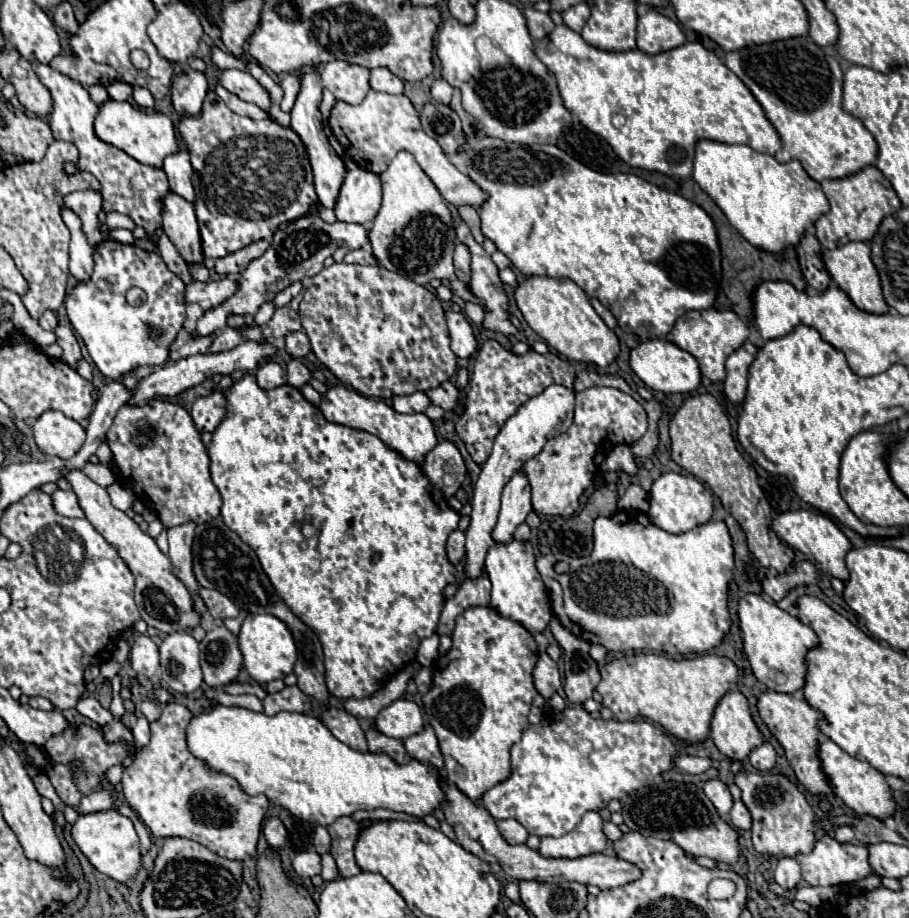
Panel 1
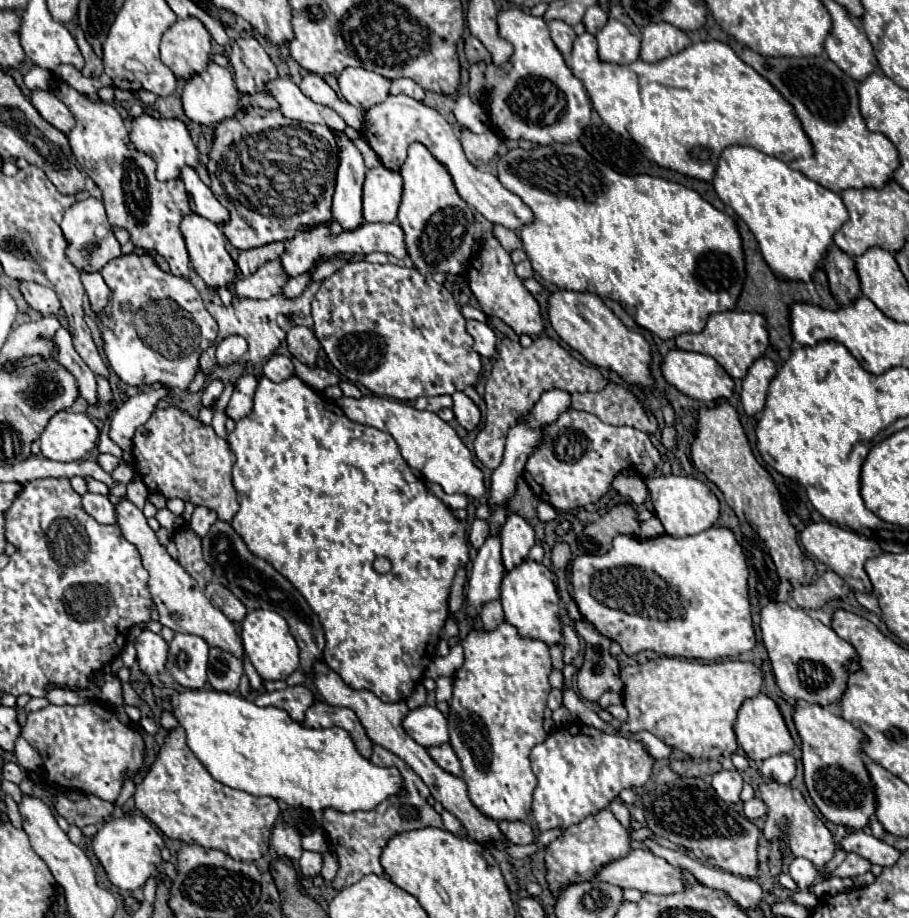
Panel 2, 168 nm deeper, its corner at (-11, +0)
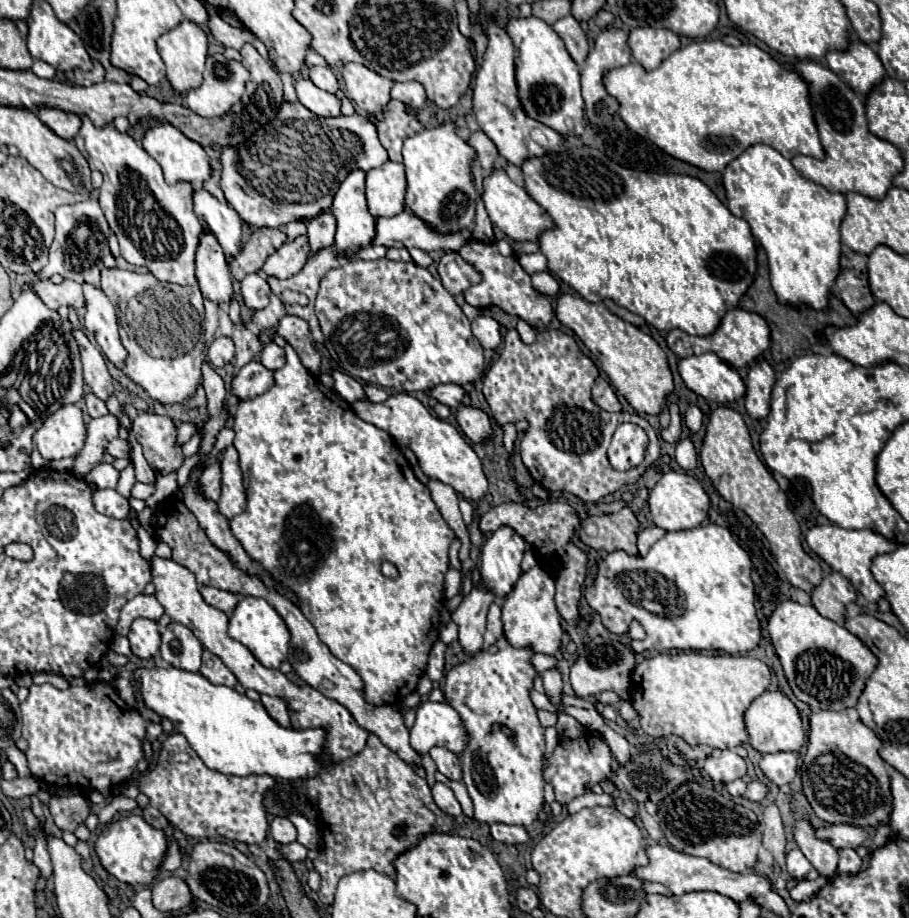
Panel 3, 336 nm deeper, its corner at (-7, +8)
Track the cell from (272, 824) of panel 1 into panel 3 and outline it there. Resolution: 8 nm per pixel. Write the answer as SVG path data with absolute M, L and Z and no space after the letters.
M273 818L269 826L269 834L277 844L291 844L297 840L297 830L287 818Z

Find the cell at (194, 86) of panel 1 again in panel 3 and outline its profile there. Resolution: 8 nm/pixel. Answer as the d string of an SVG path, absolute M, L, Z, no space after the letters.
M217 54L217 58L209 56L203 84L191 88L185 96L187 108L203 118L223 116L245 92L247 78L249 72L241 62L227 60L223 54Z

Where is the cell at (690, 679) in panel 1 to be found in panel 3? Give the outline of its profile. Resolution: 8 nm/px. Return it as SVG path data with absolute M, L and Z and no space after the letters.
M677 652L677 654L659 654L649 660L643 660L635 666L631 674L631 702L637 710L641 728L655 738L665 738L669 734L681 736L689 746L707 744L711 748L729 750L747 742L743 712L753 698L763 694L771 682L769 668L749 656L731 656L731 654L701 654L701 652Z

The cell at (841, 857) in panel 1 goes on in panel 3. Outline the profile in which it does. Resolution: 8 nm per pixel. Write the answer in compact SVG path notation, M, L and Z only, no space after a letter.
M839 850L839 872L841 874L857 874L861 868L861 858L855 850Z

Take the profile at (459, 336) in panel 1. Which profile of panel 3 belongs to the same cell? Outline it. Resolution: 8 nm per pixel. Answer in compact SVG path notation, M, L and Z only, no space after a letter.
M477 316L471 322L471 330L483 348L497 348L501 344L501 326L489 316Z

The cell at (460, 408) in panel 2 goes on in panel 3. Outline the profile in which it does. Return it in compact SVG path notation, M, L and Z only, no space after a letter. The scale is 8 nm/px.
M461 404L459 406L457 424L461 426L461 430L465 432L465 436L471 442L479 442L485 436L489 436L489 432L491 432L489 416L481 408L475 408L471 404Z

